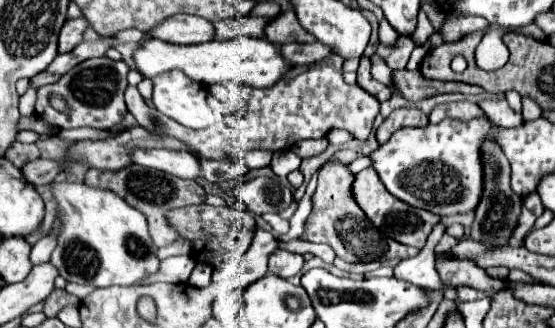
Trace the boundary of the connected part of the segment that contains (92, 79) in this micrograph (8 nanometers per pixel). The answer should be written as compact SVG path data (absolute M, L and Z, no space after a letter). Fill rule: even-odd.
M106 56L102 58L90 58L88 62L80 62L80 66L72 68L68 74L60 76L58 82L46 84L38 88L38 100L36 100L36 114L48 122L54 128L80 128L80 126L90 126L98 130L110 130L118 126L124 116L128 114L126 102L124 102L124 92L128 88L126 76L130 68L126 62L110 60ZM50 94L60 94L72 108L72 114L60 114L54 110L48 102Z

